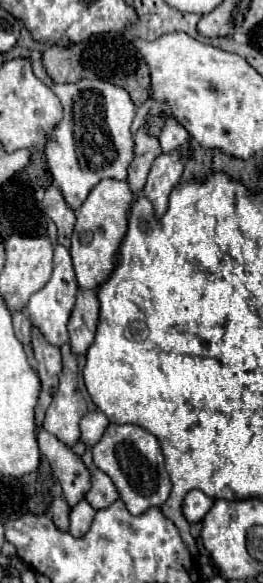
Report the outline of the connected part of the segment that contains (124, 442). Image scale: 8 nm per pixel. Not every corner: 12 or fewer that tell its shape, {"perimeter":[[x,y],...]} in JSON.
{"perimeter":[[109,424],[93,464],[131,514],[171,492],[153,434]]}

